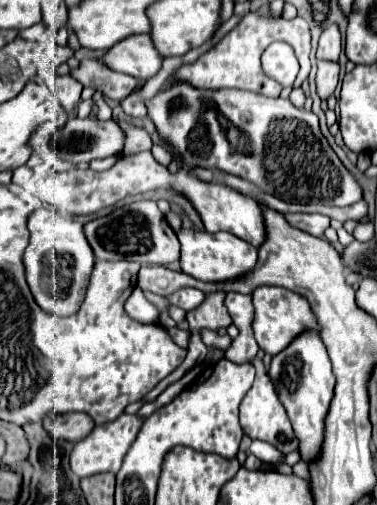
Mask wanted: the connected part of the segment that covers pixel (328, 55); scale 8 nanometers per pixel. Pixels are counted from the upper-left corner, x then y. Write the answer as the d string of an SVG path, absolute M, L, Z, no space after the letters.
M330 24L328 28L324 28L322 36L320 36L320 44L318 44L318 52L316 58L324 58L324 60L338 60L340 50L342 50L342 42L340 42L340 30L338 24Z

